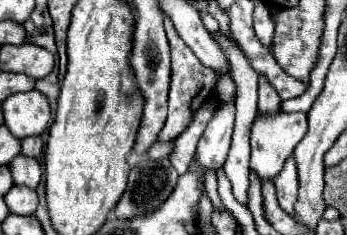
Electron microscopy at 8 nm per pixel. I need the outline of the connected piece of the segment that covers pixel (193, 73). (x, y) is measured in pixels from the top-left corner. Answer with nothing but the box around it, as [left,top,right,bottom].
[159,20,217,140]

